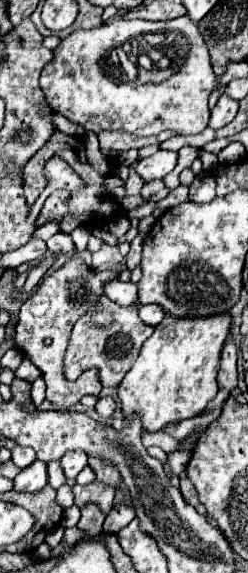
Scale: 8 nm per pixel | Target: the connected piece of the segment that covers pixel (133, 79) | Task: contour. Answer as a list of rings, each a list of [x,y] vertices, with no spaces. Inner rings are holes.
[[[188,16],[166,22],[112,18],[110,24],[92,30],[76,30],[68,38],[64,38],[54,50],[54,60],[44,68],[40,86],[56,114],[62,114],[70,122],[84,126],[88,132],[124,130],[136,136],[154,136],[164,130],[174,130],[178,134],[200,134],[208,126],[208,96],[219,78],[212,72],[206,42],[198,32],[198,26]],[[166,44],[174,44],[174,62],[170,58],[170,68],[162,72],[166,78],[160,82],[142,82],[132,54],[158,54],[160,58],[164,58],[168,56]]]

